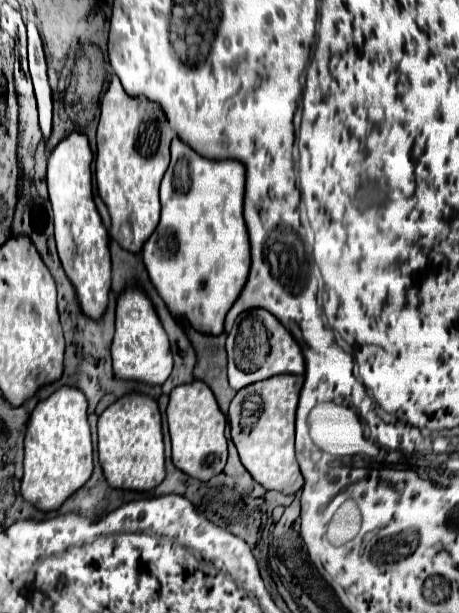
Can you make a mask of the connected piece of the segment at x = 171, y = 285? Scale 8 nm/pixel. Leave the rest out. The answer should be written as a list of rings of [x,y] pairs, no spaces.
[[[178,136],[172,140],[172,162],[164,180],[160,184],[161,214],[160,224],[154,234],[146,240],[142,248],[144,266],[150,274],[152,284],[158,294],[170,308],[170,312],[180,320],[186,316],[188,322],[202,334],[218,336],[224,331],[224,318],[244,282],[248,280],[250,270],[250,242],[248,230],[242,216],[244,206],[244,186],[246,170],[242,162],[236,160],[208,160],[184,144]]]

